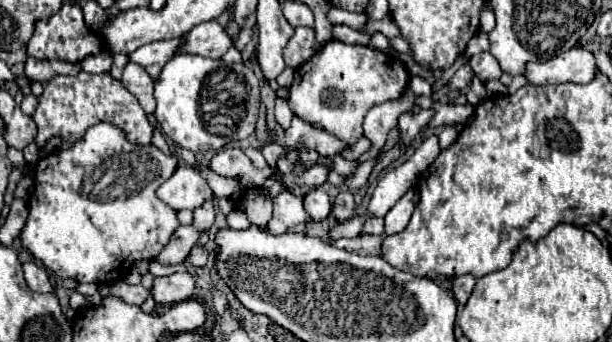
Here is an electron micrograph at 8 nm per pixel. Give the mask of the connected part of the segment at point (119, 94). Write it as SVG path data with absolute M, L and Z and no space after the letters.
M77 73L75 77L53 77L51 81L45 83L45 91L39 97L39 105L33 113L33 119L37 123L37 149L39 157L43 157L43 147L51 137L61 137L69 143L79 141L85 131L91 125L97 123L111 123L119 127L131 143L151 143L153 137L153 127L147 121L147 113L141 109L139 101L135 95L131 95L121 81L113 79L111 75L91 75L91 73Z

